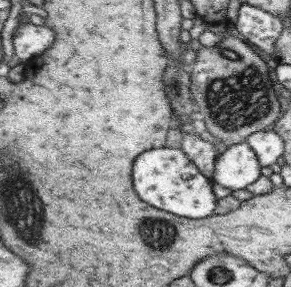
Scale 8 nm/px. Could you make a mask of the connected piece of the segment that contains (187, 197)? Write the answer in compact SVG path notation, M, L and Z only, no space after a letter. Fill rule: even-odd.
M162 147L150 150L142 154L134 166L134 184L138 186L140 198L150 206L182 218L203 219L219 212L219 199L214 194L213 183L183 148Z

